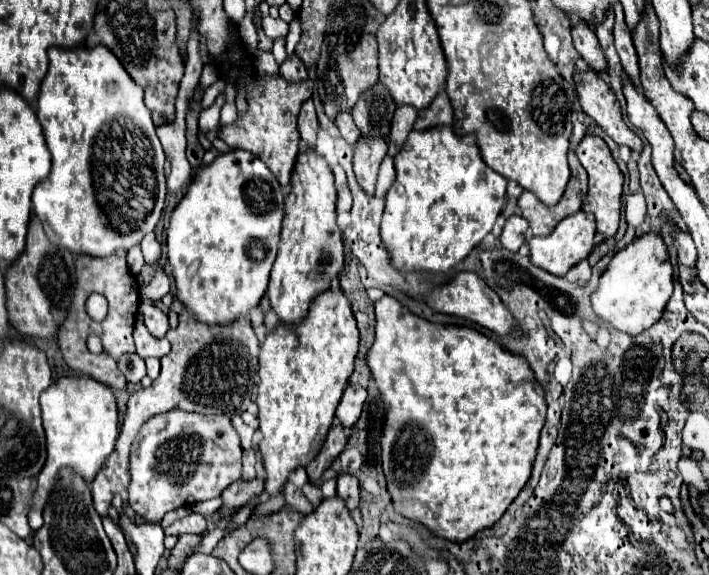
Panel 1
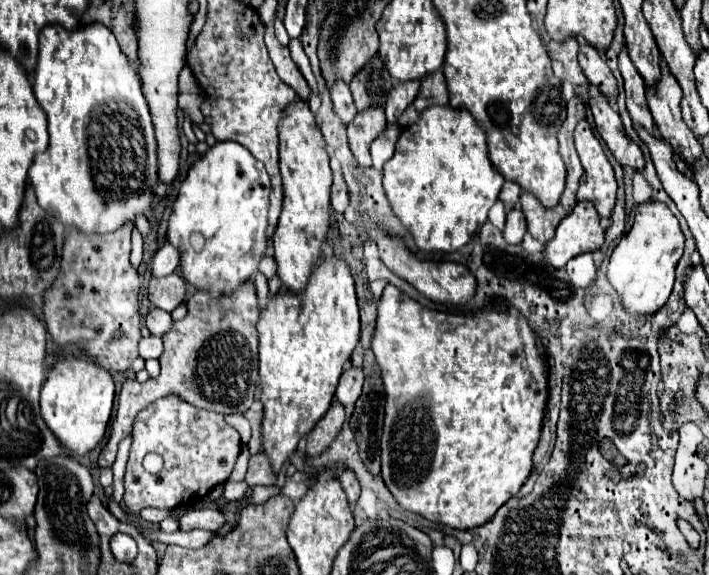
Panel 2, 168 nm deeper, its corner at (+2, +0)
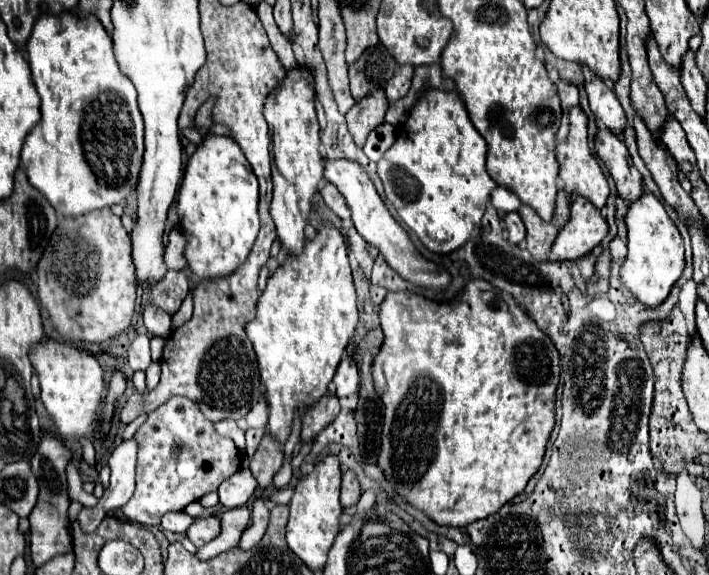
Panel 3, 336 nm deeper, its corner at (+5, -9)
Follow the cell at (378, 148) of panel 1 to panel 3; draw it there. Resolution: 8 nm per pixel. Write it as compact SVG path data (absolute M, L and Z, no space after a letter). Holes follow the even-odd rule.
M379 89L379 93L371 93L371 97L367 97L363 101L357 101L349 109L349 113L345 115L347 117L347 127L349 127L349 133L351 133L357 147L363 147L365 141L367 141L367 135L373 129L377 129L379 125L385 123L387 107L389 107L387 97Z

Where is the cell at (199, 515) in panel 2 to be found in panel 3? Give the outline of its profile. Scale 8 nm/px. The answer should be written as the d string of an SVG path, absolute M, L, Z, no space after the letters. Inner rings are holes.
M199 517L189 525L185 535L195 547L203 547L207 541L217 537L219 533L221 533L221 523L217 517L207 517L207 519Z

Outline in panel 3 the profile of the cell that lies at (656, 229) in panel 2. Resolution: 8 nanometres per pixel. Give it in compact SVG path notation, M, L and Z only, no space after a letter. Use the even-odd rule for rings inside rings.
M645 191L635 203L629 205L625 223L629 231L629 253L619 269L621 281L637 301L647 307L659 307L685 267L681 233L651 191Z

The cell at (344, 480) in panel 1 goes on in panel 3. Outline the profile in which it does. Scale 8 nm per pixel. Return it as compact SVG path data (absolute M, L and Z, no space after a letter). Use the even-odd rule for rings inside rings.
M345 471L343 473L343 483L341 483L341 505L343 507L357 505L359 497L361 497L361 491L359 491L359 481L357 481L355 473Z

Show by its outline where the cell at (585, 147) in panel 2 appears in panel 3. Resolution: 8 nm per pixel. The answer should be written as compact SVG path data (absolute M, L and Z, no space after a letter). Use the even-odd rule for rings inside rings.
M575 107L569 113L571 119L571 129L569 129L569 137L565 143L557 143L557 161L559 161L559 177L561 177L561 185L567 191L567 195L575 201L579 197L589 199L597 209L603 209L609 197L609 185L607 179L603 175L601 165L597 163L597 159L593 157L589 143L587 143L587 117L585 113Z

